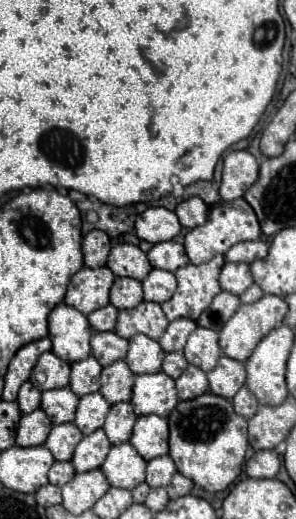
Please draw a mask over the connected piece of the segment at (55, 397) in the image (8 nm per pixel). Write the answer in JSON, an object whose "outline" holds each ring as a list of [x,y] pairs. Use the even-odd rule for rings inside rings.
{"outline":[[[70,387],[52,389],[52,391],[42,393],[40,409],[52,419],[54,425],[74,421],[76,407],[78,407],[78,397],[72,393]]]}

